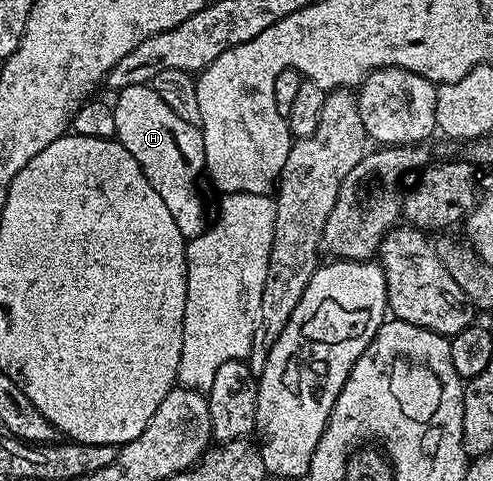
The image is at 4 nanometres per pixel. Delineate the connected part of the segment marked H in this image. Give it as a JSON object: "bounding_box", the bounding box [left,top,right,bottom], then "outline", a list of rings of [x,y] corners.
{"bounding_box":[112,83,210,240],"outline":[[[139,83],[122,87],[117,95],[120,96],[112,103],[116,139],[128,150],[130,157],[138,161],[142,173],[146,173],[154,189],[158,189],[158,197],[166,201],[166,209],[170,209],[185,240],[198,237],[210,223],[209,216],[204,216],[204,199],[200,196],[200,175],[202,179],[205,174],[204,137],[200,134],[200,129],[194,125],[186,125],[186,121],[182,121],[182,117],[178,117],[178,113],[174,113],[174,109],[170,109],[170,105],[166,105],[166,101],[162,101],[162,97],[158,97],[158,93],[154,93],[150,85]]]}

